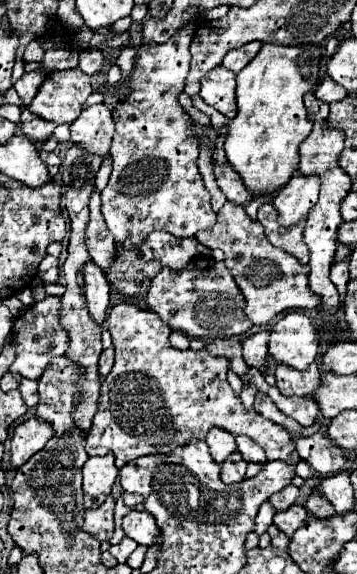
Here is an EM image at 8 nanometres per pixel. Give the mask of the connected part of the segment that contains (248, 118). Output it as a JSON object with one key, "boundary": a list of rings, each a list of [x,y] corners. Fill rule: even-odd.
{"boundary":[[[265,43],[255,59],[237,75],[237,117],[229,123],[225,157],[239,173],[251,195],[273,195],[289,183],[299,167],[299,143],[311,133],[303,95],[319,81],[321,45],[273,45]]]}

